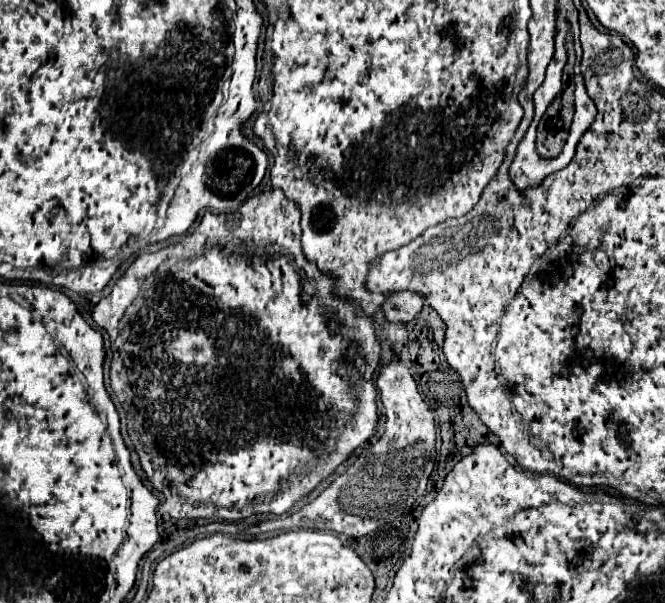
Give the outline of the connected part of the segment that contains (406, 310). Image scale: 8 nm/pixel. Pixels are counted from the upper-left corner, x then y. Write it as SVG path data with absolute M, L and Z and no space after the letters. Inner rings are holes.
M403 290L403 292L395 292L387 300L387 304L383 304L383 312L389 322L411 322L421 314L423 304L425 304L423 294Z

